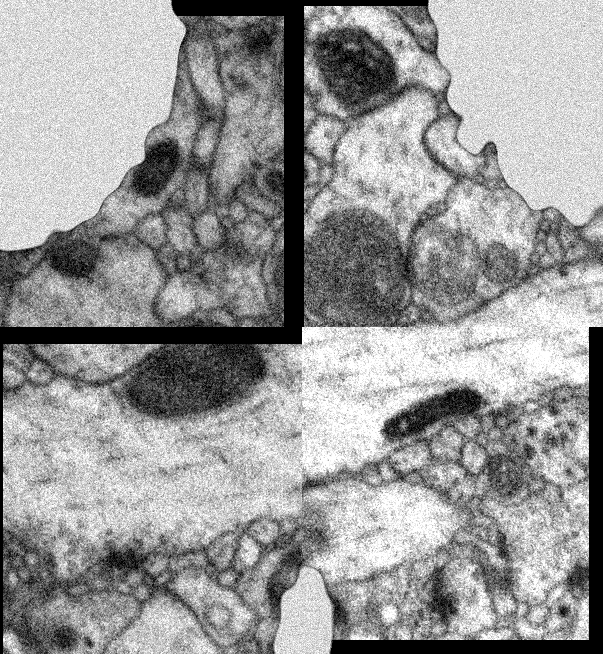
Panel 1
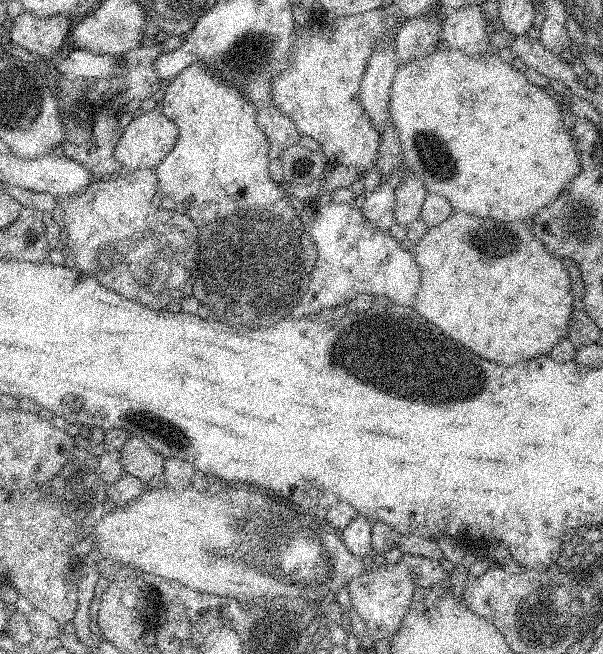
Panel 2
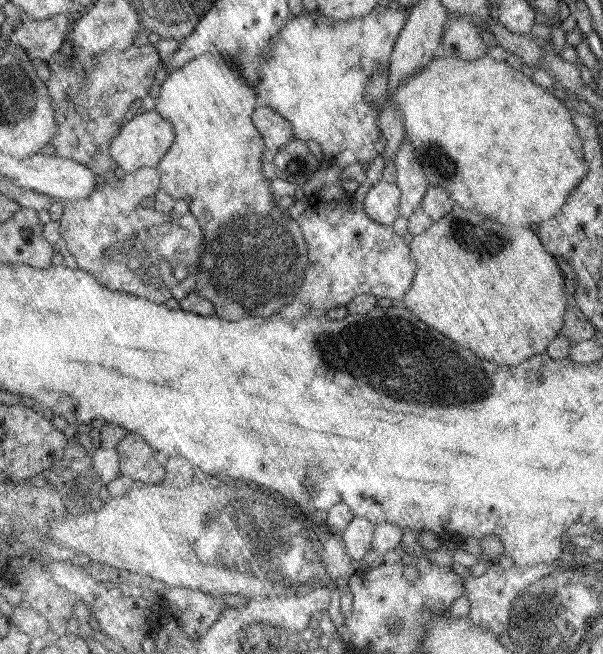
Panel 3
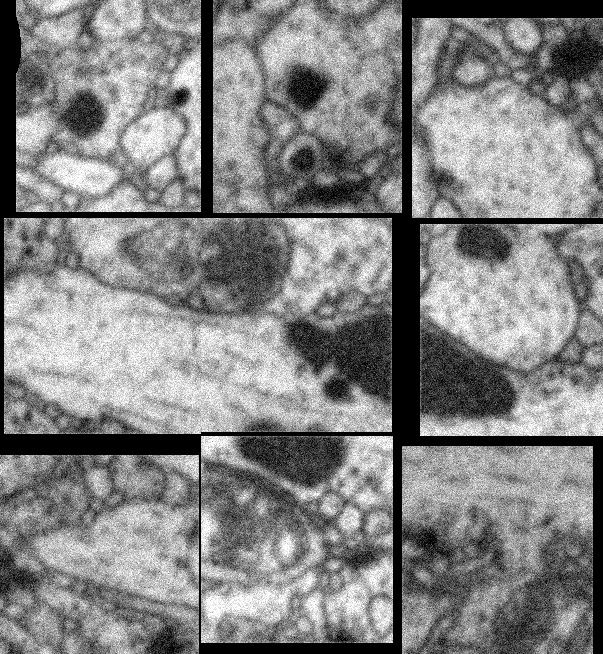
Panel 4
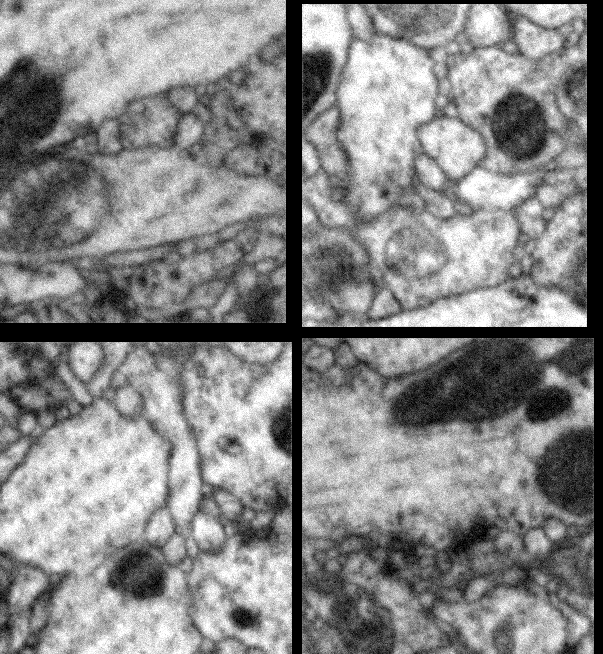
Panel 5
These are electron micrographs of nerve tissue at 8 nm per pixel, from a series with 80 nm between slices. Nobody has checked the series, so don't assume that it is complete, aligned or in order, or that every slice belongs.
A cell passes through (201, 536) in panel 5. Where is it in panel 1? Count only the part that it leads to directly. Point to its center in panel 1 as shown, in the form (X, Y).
(208, 230)

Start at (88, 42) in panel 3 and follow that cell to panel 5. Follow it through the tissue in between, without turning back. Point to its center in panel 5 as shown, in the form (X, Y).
(485, 25)

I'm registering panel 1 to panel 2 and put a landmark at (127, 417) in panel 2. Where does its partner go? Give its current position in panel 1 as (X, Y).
(460, 403)

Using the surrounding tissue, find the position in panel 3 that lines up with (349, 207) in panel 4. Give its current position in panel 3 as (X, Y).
(337, 212)

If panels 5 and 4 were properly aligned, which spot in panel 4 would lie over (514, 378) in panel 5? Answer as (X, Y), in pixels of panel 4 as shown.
(369, 364)

